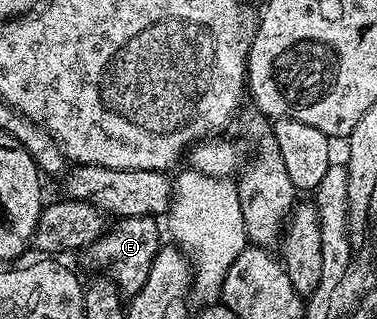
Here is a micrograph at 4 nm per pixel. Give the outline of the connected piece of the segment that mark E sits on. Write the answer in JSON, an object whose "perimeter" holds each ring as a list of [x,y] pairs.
{"perimeter":[[[124,216],[116,219],[115,224],[106,229],[89,247],[82,249],[83,264],[92,268],[92,273],[108,276],[119,287],[124,297],[130,298],[141,290],[145,278],[149,276],[149,266],[153,266],[153,258],[158,254],[160,221],[154,216]]]}

